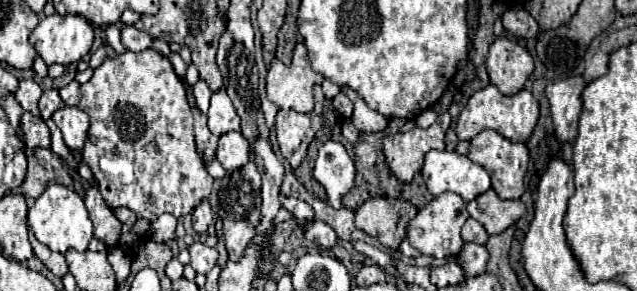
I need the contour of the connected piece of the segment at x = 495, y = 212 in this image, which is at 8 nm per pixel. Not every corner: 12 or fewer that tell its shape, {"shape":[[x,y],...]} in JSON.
{"shape":[[493,189],[469,201],[467,211],[489,235],[519,217],[519,199],[503,201]]}

